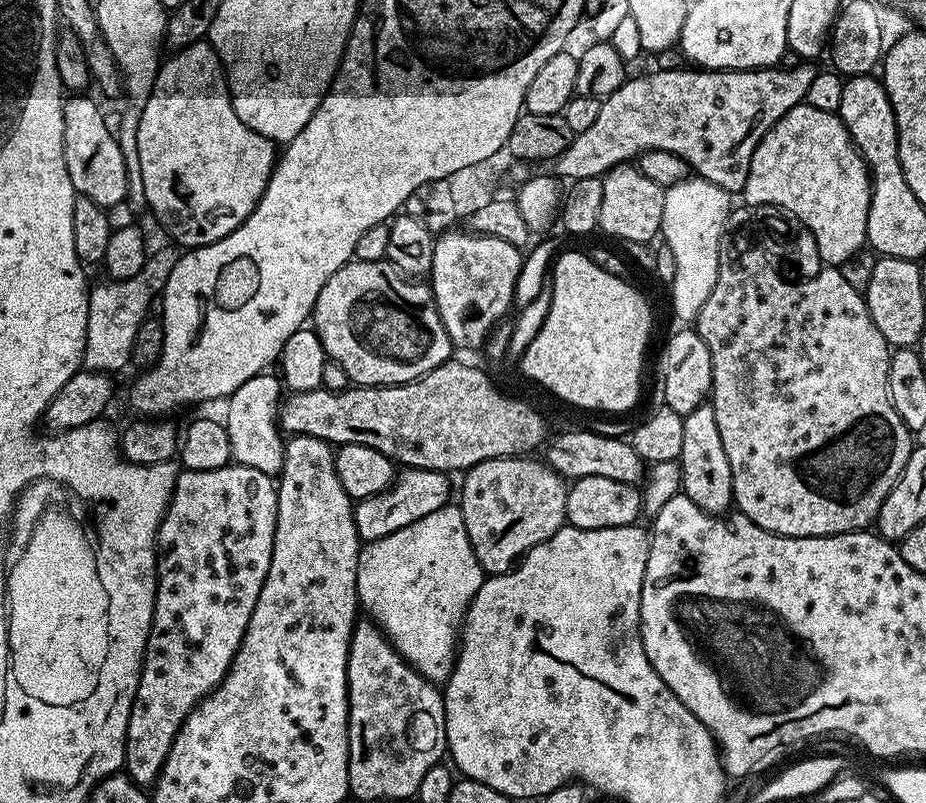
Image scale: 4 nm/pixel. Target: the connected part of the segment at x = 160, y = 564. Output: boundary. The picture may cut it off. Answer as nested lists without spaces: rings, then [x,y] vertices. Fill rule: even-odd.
[[[235,462],[218,470],[184,470],[176,479],[174,494],[168,503],[166,514],[160,523],[156,539],[156,601],[154,602],[154,618],[150,626],[150,634],[144,651],[144,665],[140,671],[140,681],[136,697],[128,719],[128,733],[124,743],[124,762],[127,775],[133,784],[141,786],[155,785],[160,776],[162,766],[166,762],[166,754],[170,754],[170,746],[182,726],[182,722],[201,704],[208,695],[222,682],[222,678],[230,670],[232,659],[236,656],[238,646],[246,634],[246,626],[250,622],[250,614],[254,614],[254,606],[258,602],[258,594],[266,582],[266,574],[270,570],[270,558],[274,550],[274,530],[276,529],[276,484],[273,477],[262,470],[247,468]]]

